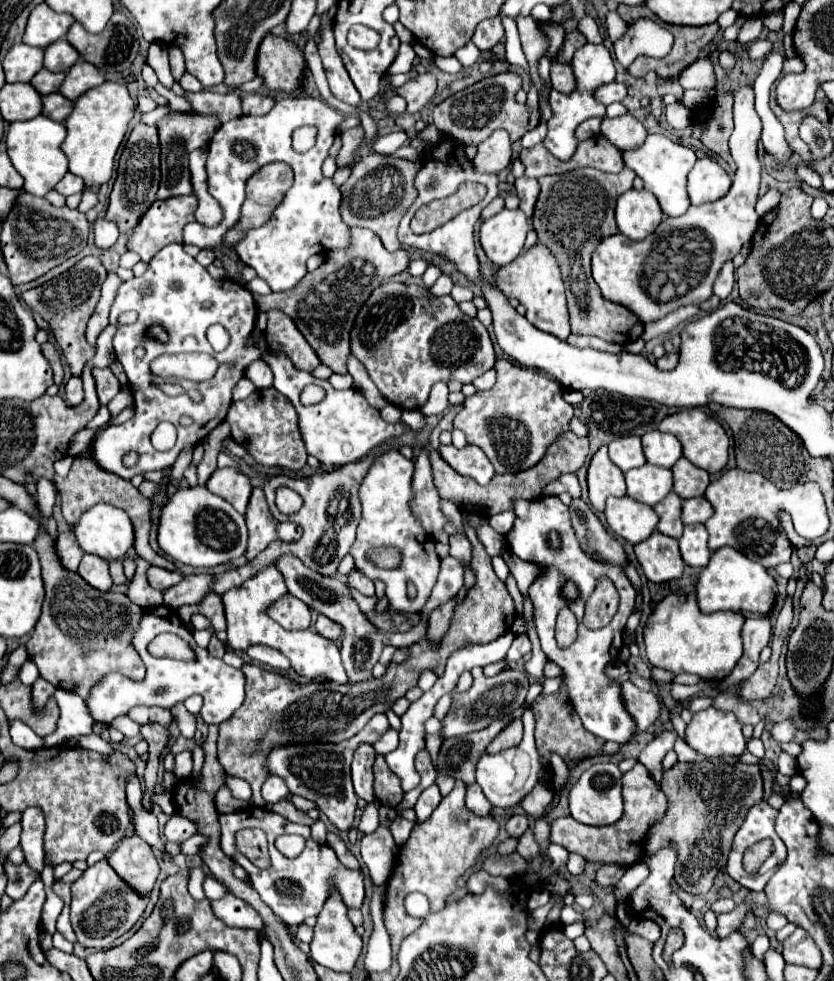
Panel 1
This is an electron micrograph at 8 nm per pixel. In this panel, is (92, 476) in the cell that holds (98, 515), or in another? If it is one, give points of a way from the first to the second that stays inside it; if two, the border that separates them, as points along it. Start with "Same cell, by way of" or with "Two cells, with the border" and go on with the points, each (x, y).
Two cells, with the border (73, 526), (78, 522), (82, 513), (91, 509), (94, 505), (98, 503), (113, 505), (126, 512), (132, 522), (134, 528), (133, 547)

